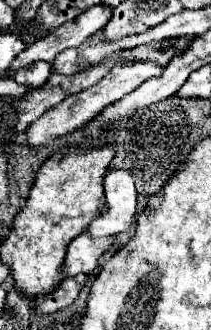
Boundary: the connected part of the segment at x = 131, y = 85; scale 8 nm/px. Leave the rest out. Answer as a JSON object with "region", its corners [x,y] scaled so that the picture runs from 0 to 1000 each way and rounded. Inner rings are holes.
{"region":[[[668,182],[668,188],[583,188],[564,200],[536,200],[517,212],[517,224],[498,236],[479,236],[450,261],[374,279],[374,285],[336,285],[318,291],[299,309],[280,309],[261,327],[223,333],[175,370],[156,370],[137,382],[137,436],[147,442],[194,442],[270,412],[299,412],[318,400],[346,400],[365,388],[393,388],[431,358],[450,358],[488,327],[507,327],[517,315],[536,315],[545,303],[573,303],[583,291],[602,291],[611,279],[630,279],[659,255],[678,255],[687,242],[725,236],[725,230],[763,230],[773,224],[773,200],[754,200],[744,188],[697,188],[697,182]]]}

